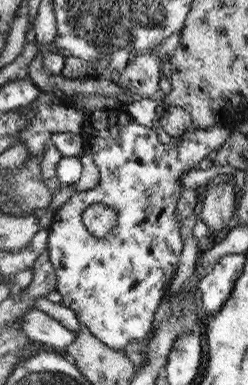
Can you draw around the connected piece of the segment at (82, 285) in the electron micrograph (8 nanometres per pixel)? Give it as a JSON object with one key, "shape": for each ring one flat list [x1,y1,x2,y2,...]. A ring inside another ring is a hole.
{"shape":[[121,107,88,112,80,134,83,147,90,152,100,171,100,180,92,190,75,192,54,212,46,251,57,273,57,290,63,297,64,306,74,311,78,322,84,323,104,345,123,352,130,349,131,341,140,342,149,335,158,305,162,303,166,287,178,267,182,237,180,221,174,217,174,211,182,191,181,175,187,169,196,168,202,159,212,157,232,131,221,124,210,128,193,126,183,135,178,135,174,142,164,144,154,128,134,122],[96,204,107,205,117,213,117,224,101,237,94,236,86,220,92,205]]}

